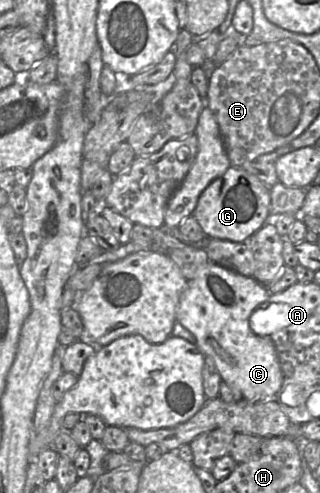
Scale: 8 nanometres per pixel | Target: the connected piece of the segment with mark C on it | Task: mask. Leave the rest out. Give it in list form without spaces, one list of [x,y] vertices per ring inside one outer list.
[[[208,263],[194,279],[188,281],[176,311],[176,320],[195,336],[196,345],[204,355],[214,360],[222,381],[231,388],[237,388],[246,400],[275,397],[283,384],[279,356],[272,338],[255,334],[249,323],[252,313],[270,296],[268,288],[253,277],[243,276],[215,263]]]

